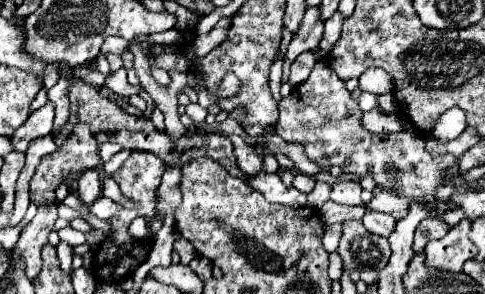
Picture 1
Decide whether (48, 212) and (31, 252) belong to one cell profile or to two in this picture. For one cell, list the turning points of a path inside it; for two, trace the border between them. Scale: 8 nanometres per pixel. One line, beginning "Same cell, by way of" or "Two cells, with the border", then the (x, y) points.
Same cell, by way of (29, 244)

